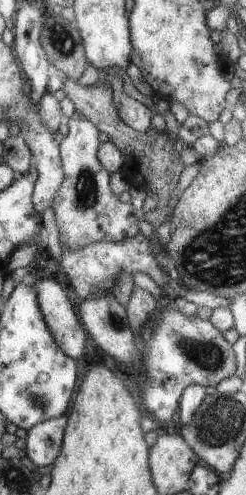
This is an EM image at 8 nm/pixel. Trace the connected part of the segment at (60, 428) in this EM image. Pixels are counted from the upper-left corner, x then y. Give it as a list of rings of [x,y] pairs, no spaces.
[[[66,414],[41,422],[28,431],[24,451],[36,467],[49,466],[57,461],[68,424]]]

